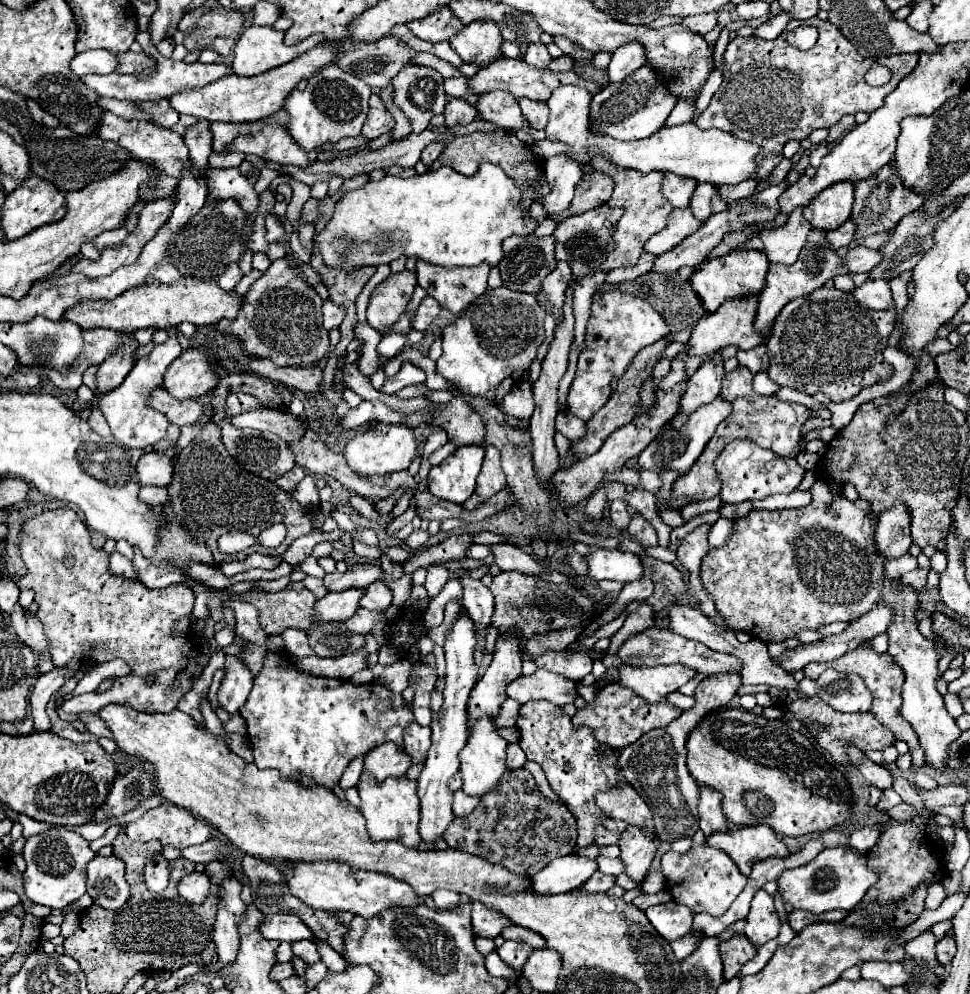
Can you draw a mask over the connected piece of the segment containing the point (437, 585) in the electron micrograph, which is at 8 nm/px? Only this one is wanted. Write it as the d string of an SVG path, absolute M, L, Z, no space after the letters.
M432 564L432 566L428 568L426 582L424 582L424 588L428 590L428 596L430 596L430 598L436 596L436 594L444 588L444 584L446 584L448 578L450 578L450 574L448 574L446 568L442 568L442 566L438 566L438 564Z

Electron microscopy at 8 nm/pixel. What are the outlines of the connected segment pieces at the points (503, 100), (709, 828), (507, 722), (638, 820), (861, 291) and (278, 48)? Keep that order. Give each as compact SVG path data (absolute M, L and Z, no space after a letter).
M502 90L484 92L482 96L478 96L476 110L482 120L490 120L506 130L515 132L525 128L535 141L546 139L544 130L534 129L524 120L518 100L510 96L510 92L502 92Z
M708 786L700 788L700 804L698 804L698 816L700 816L700 828L704 832L704 836L708 838L710 834L716 832L728 832L728 820L722 814L722 806L720 806L722 796L718 792L714 792Z
M508 698L508 700L502 704L500 716L498 716L498 720L496 720L496 726L498 726L498 728L500 728L500 726L514 726L516 720L518 720L518 712L520 712L520 704Z
M628 782L618 790L598 794L598 806L602 812L606 812L606 816L624 820L626 824L638 824L638 828L646 828L646 832L656 838L654 816Z
M866 280L860 288L852 290L852 296L866 308L886 310L892 306L892 292L888 280Z
M250 26L242 32L236 48L232 70L238 76L258 76L276 66L290 62L294 56L306 52L324 40L324 36L310 36L298 46L284 46L284 32L272 26Z

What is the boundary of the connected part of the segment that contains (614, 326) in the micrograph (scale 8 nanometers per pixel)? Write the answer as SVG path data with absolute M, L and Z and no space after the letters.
M618 290L596 292L592 300L592 316L586 326L586 346L580 352L578 372L568 392L568 410L578 418L588 420L608 402L612 392L610 382L624 374L632 358L644 346L658 342L666 334L670 334L666 322L646 300Z

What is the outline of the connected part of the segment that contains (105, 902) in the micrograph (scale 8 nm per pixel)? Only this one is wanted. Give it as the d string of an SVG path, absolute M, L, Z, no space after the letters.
M94 856L88 862L88 894L100 908L120 910L130 896L130 884L124 878L124 862L116 856Z

